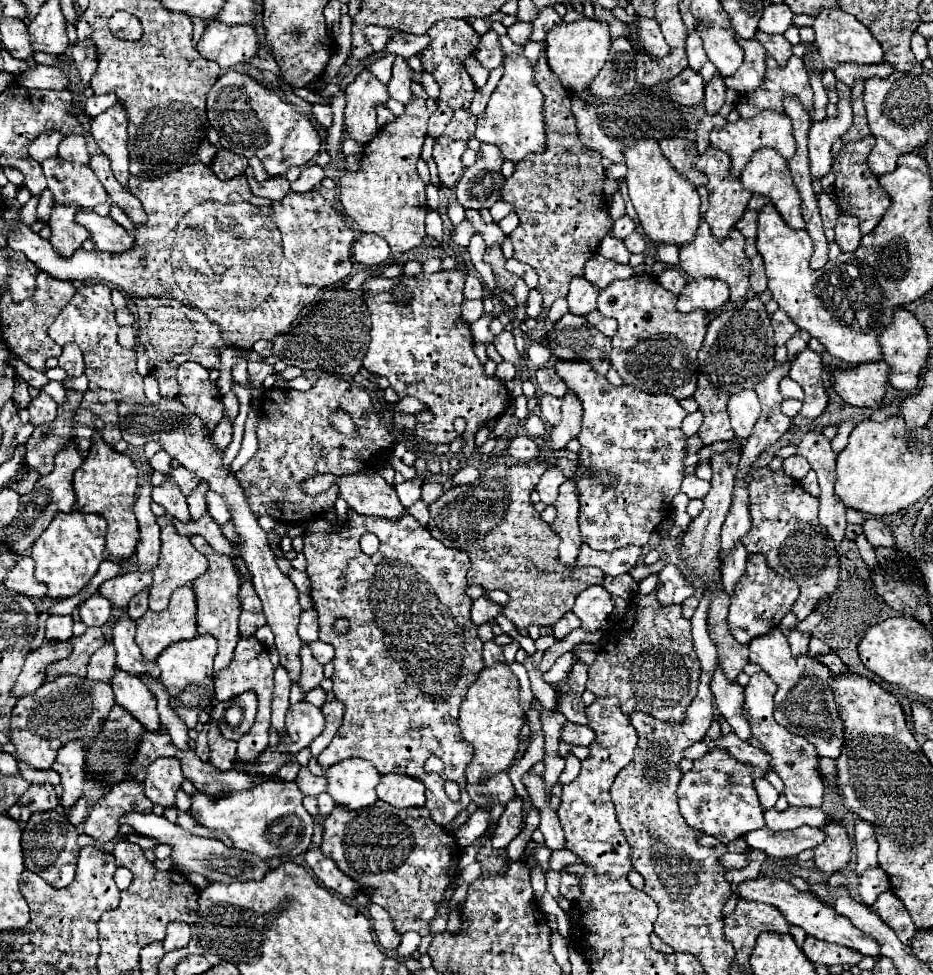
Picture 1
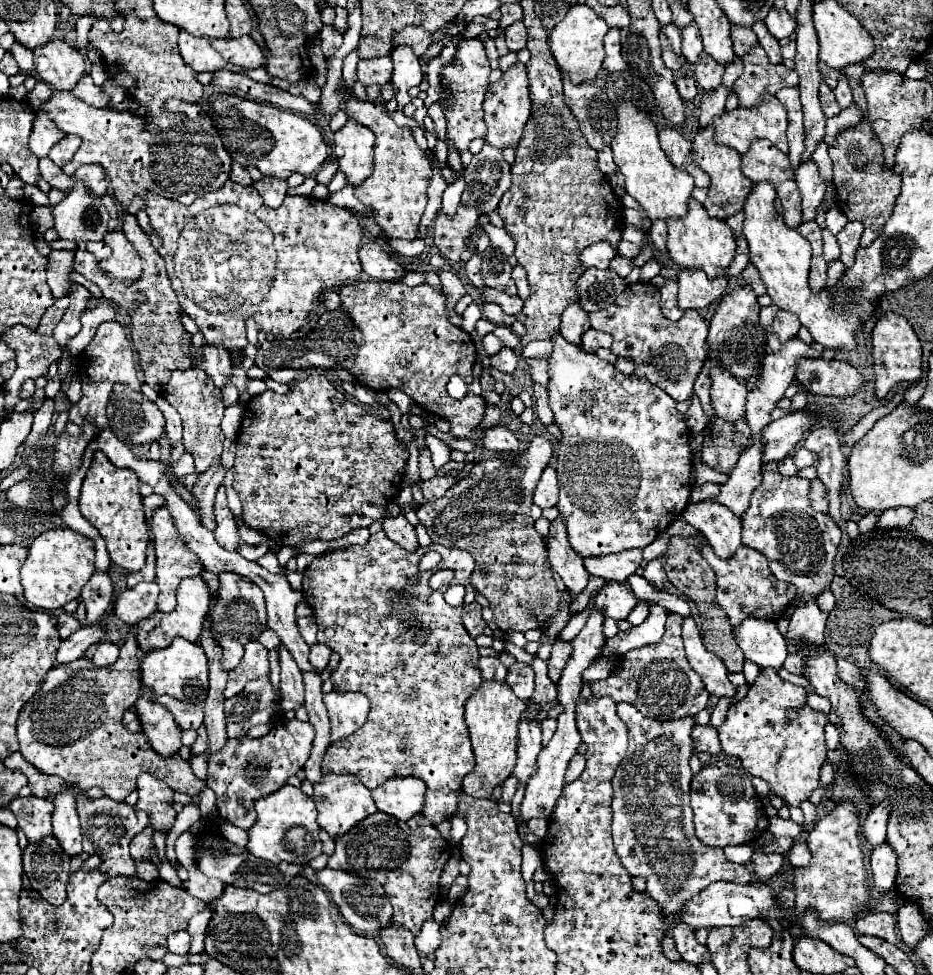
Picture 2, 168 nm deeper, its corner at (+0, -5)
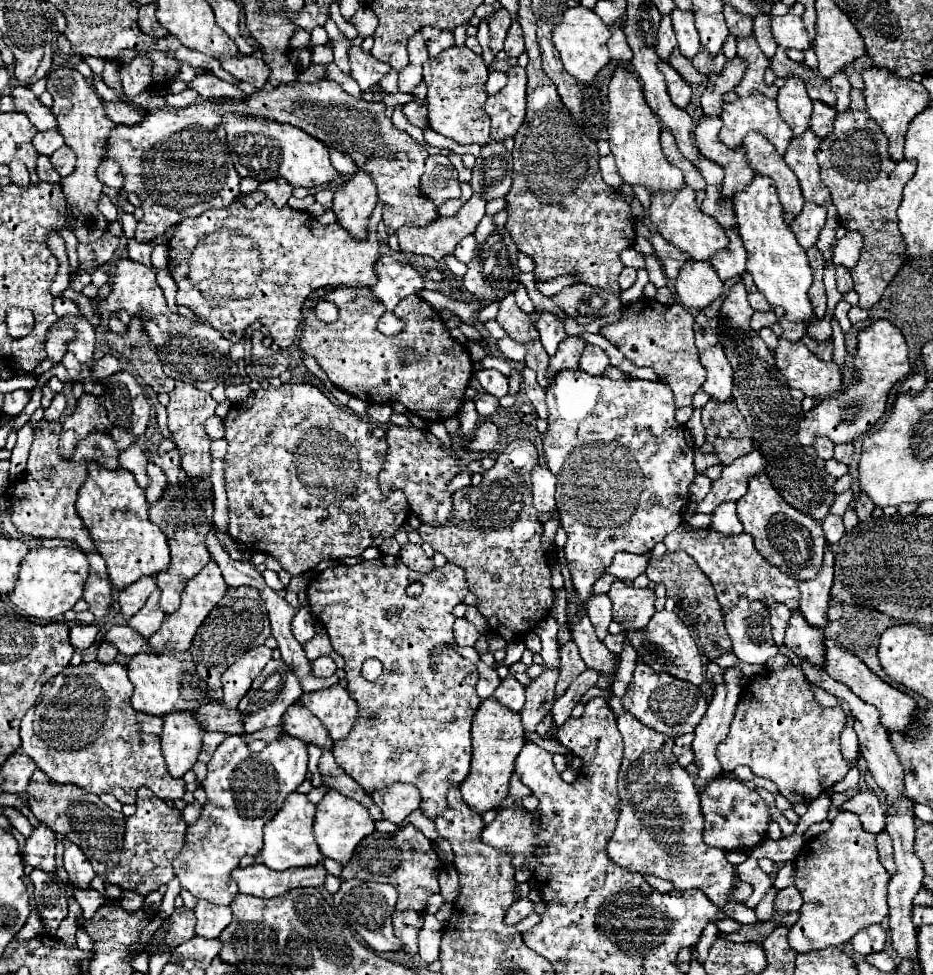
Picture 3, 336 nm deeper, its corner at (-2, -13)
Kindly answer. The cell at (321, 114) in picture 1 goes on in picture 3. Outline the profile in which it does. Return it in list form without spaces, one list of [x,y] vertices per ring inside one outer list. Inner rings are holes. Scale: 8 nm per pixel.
[[[203,73],[201,77],[193,79],[189,89],[195,89],[203,99],[245,99],[245,93],[239,91],[233,83],[217,79],[211,73]]]

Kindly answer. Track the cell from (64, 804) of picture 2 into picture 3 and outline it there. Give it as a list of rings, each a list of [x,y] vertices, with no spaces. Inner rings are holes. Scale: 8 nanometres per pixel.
[[[63,837],[63,845],[65,845],[63,865],[65,865],[67,873],[69,873],[71,883],[75,887],[79,887],[79,889],[89,889],[89,883],[95,877],[93,867],[89,865],[89,859],[85,857],[85,853],[81,853],[81,849],[77,845],[73,845],[65,837]]]

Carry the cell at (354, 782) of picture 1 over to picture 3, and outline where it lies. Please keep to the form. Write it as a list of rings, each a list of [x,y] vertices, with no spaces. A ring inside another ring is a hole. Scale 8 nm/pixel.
[[[331,789],[323,797],[323,801],[317,805],[313,829],[315,829],[315,839],[317,839],[321,853],[329,859],[335,859],[341,865],[347,865],[349,857],[353,857],[353,849],[359,845],[359,841],[375,831],[375,823],[371,821],[367,809],[361,803],[357,803],[357,801],[337,793],[335,789]]]

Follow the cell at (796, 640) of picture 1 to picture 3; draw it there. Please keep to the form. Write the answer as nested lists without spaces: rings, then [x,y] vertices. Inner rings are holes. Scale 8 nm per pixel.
[[[831,543],[825,545],[825,557],[821,565],[821,573],[809,581],[799,581],[799,611],[803,617],[813,625],[823,629],[829,621],[825,617],[827,603],[829,603],[829,591],[833,583],[833,551]]]

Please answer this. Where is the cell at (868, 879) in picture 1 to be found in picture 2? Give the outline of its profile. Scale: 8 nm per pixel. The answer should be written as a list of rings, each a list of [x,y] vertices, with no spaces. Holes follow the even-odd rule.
[[[883,843],[871,853],[871,881],[873,887],[881,891],[891,891],[895,887],[895,875],[897,875],[897,857],[893,849]]]

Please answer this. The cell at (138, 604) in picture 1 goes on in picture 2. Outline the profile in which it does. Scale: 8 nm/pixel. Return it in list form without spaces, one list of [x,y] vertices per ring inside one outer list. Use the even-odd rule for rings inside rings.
[[[127,633],[119,659],[109,667],[93,669],[85,661],[53,667],[41,689],[23,705],[17,719],[17,739],[21,755],[45,775],[57,775],[69,783],[77,783],[83,791],[99,787],[107,797],[125,801],[135,789],[141,771],[155,773],[171,789],[199,795],[205,789],[205,779],[199,779],[191,763],[179,753],[161,757],[149,745],[145,733],[131,733],[123,727],[121,717],[139,697],[139,657],[135,633]]]

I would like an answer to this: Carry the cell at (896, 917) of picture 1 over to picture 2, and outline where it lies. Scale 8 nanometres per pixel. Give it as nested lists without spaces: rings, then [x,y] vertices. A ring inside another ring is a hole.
[[[869,911],[863,919],[855,921],[855,929],[865,935],[875,935],[881,937],[893,945],[899,943],[899,933],[897,933],[897,919],[891,913],[875,913]]]

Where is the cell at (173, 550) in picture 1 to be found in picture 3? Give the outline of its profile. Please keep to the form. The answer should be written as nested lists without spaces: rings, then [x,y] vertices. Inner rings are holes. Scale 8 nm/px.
[[[181,473],[181,485],[169,483],[167,489],[165,489],[165,493],[163,493],[163,497],[161,497],[157,503],[153,503],[153,505],[149,507],[149,519],[165,533],[167,543],[169,543],[169,549],[171,549],[171,565],[169,565],[169,569],[167,569],[165,573],[157,575],[157,587],[161,589],[159,607],[161,607],[167,615],[169,615],[169,613],[175,613],[175,611],[179,609],[179,595],[181,595],[185,583],[187,583],[193,575],[197,575],[197,573],[207,565],[207,561],[211,559],[209,551],[207,551],[207,545],[205,545],[205,539],[207,539],[209,529],[215,529],[215,531],[219,533],[217,525],[213,523],[213,511],[215,511],[215,509],[213,509],[213,489],[211,489],[211,483],[209,483],[207,479],[193,479],[193,477],[187,477],[185,473]]]

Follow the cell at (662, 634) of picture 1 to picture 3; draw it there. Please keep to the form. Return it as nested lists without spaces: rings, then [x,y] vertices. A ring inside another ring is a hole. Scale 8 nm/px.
[[[637,661],[637,669],[633,675],[633,681],[627,687],[627,693],[621,697],[623,707],[633,713],[643,725],[665,733],[669,737],[679,737],[683,733],[693,733],[699,725],[701,717],[707,709],[707,699],[701,693],[699,687],[691,685],[689,681],[675,679],[667,673],[655,673],[649,665],[643,661]]]

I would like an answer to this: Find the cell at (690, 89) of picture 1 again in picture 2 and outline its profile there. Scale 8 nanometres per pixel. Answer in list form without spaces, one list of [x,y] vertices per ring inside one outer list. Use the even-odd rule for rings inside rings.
[[[681,77],[681,79],[675,81],[675,85],[677,85],[679,95],[681,95],[685,101],[695,99],[695,95],[699,93],[699,89],[697,89],[697,85],[695,85],[695,81],[693,81],[691,77]]]

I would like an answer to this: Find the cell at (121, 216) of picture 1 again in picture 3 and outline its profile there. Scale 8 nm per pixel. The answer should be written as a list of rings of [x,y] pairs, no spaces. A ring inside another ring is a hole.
[[[101,195],[97,201],[97,209],[105,215],[105,219],[111,223],[117,219],[117,207],[111,203],[111,199],[107,195]]]

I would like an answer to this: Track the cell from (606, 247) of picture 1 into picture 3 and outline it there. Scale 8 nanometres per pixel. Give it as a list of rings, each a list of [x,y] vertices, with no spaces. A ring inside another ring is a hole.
[[[623,267],[621,275],[619,275],[619,287],[629,289],[635,283],[635,279],[637,279],[637,271],[631,269],[631,267]]]

